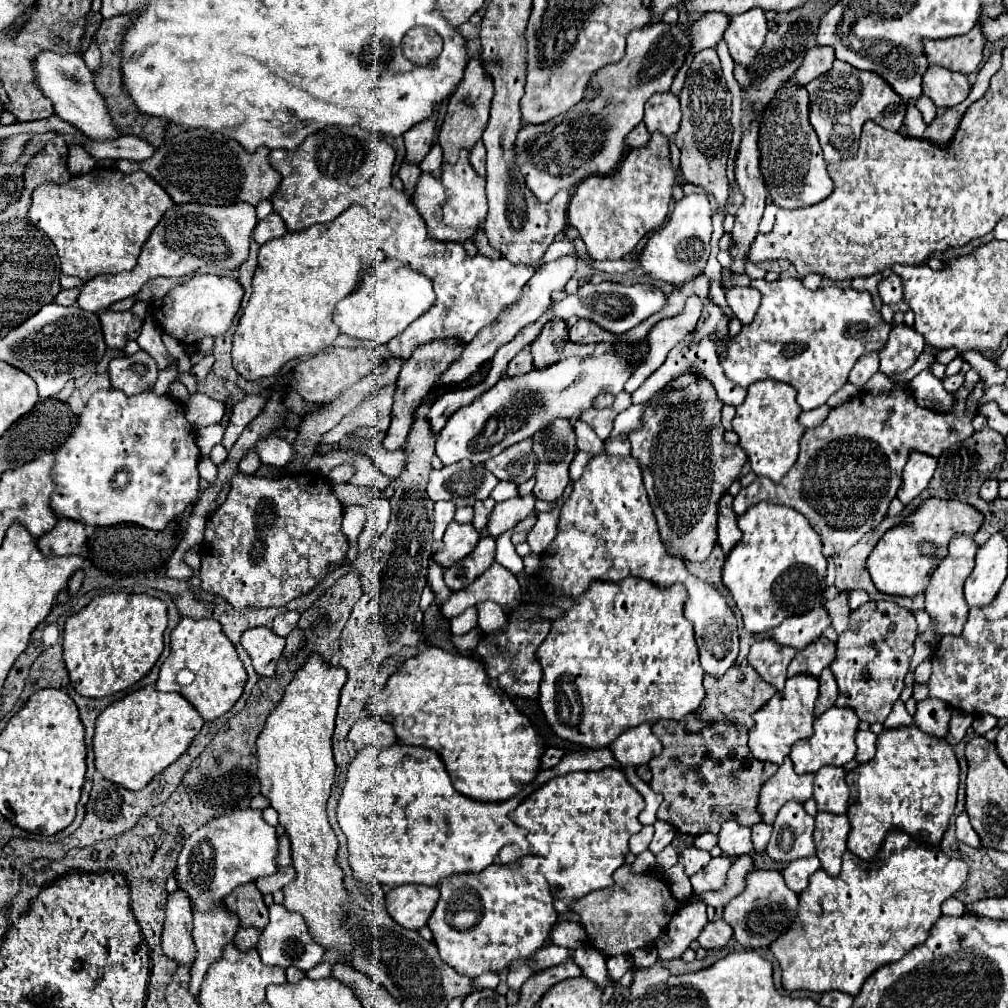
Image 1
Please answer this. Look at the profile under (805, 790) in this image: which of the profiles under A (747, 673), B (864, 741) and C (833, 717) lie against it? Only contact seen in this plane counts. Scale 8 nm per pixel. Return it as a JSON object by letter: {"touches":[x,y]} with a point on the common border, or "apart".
{"A":{"touches":[759,794]},"B":"apart","C":{"touches":[795,770]}}

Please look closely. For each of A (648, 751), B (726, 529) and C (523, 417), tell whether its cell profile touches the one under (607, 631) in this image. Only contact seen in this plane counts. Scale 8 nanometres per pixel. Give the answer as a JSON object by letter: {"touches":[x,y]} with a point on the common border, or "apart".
{"A":{"touches":[629,727]},"B":"apart","C":"apart"}

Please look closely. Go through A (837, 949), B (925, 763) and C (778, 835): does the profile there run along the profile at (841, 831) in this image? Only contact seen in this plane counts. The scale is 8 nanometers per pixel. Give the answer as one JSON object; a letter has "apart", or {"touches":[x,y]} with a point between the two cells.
{"A":{"touches":[840,869]},"B":{"touches":[848,831]},"C":{"touches":[813,837]}}

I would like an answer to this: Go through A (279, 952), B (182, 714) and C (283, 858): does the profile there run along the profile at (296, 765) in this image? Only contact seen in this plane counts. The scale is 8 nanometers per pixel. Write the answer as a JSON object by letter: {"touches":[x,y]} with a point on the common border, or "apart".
{"A":{"touches":[306,924]},"B":"apart","C":{"touches":[290,848]}}

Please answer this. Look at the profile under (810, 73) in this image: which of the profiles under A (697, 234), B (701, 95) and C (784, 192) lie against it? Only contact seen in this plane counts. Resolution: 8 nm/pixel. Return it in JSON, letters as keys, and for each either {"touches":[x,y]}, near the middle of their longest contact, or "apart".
{"A":"apart","B":"apart","C":{"touches":[797,82]}}

